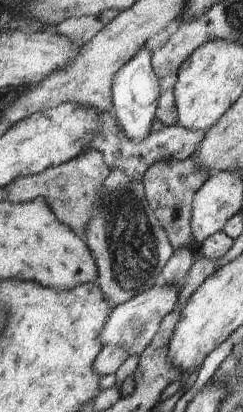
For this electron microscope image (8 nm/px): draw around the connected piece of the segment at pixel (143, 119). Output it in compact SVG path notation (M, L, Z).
M143 48L134 54L114 75L111 85L113 116L131 142L139 143L151 133L151 122L160 95L158 78L151 68L151 52Z

